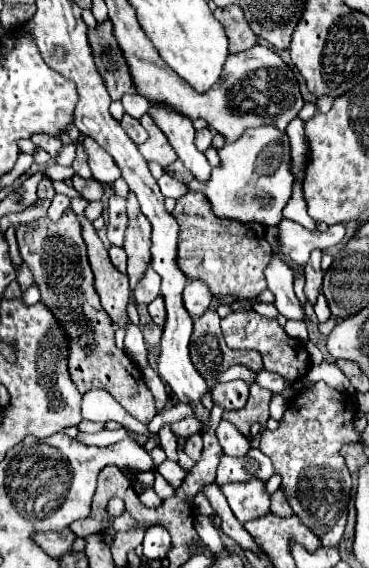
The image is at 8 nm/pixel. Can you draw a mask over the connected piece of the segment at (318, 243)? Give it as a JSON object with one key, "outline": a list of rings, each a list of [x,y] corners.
{"outline":[[[281,220],[279,232],[281,232],[279,234],[281,254],[293,258],[297,264],[305,264],[309,260],[311,250],[327,250],[339,244],[343,240],[345,226],[335,224],[329,226],[325,232],[311,232],[297,222]]]}

